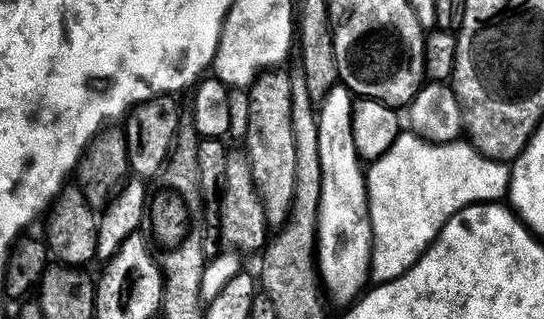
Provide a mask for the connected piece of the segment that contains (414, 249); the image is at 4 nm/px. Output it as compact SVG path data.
M413 133L399 134L392 149L369 164L365 176L370 232L374 235L371 280L375 284L391 283L411 271L434 244L446 222L464 208L505 200L510 173L505 162L484 158L470 142L434 144Z

